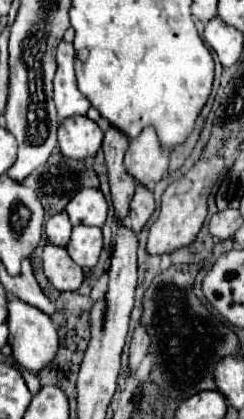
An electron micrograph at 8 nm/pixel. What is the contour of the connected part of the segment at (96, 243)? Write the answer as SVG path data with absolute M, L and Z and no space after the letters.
M77 225L73 227L71 241L67 245L69 257L85 271L93 269L101 257L103 251L103 235L99 227L87 227Z

